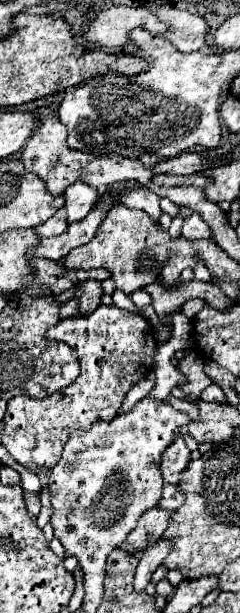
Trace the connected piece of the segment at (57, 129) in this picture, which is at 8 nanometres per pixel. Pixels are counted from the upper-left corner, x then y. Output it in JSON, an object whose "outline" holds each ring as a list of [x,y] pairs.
{"outline":[[[47,117],[35,129],[35,133],[29,137],[29,141],[25,143],[21,151],[21,161],[25,165],[25,171],[41,177],[41,181],[45,181],[45,185],[49,187],[49,193],[53,195],[63,195],[65,189],[73,185],[75,181],[85,181],[87,185],[93,185],[95,189],[103,189],[105,185],[129,181],[129,179],[137,179],[139,183],[149,185],[153,177],[153,173],[139,159],[123,159],[117,153],[93,155],[93,153],[71,149],[67,145],[67,127],[57,117]]]}

